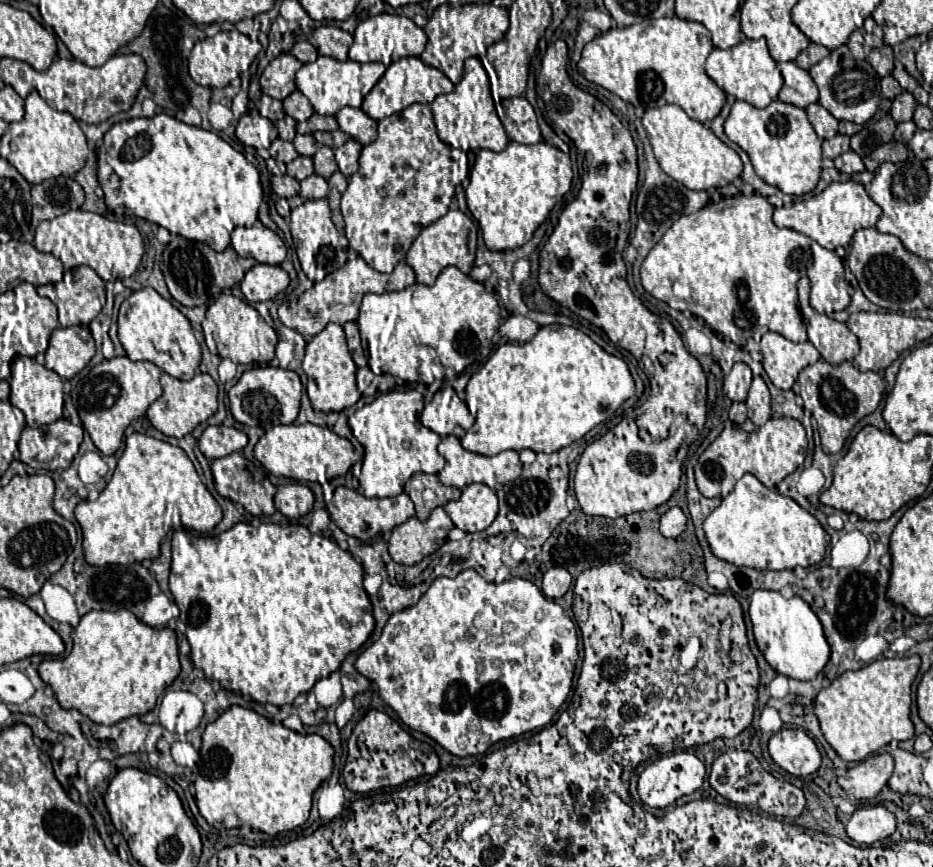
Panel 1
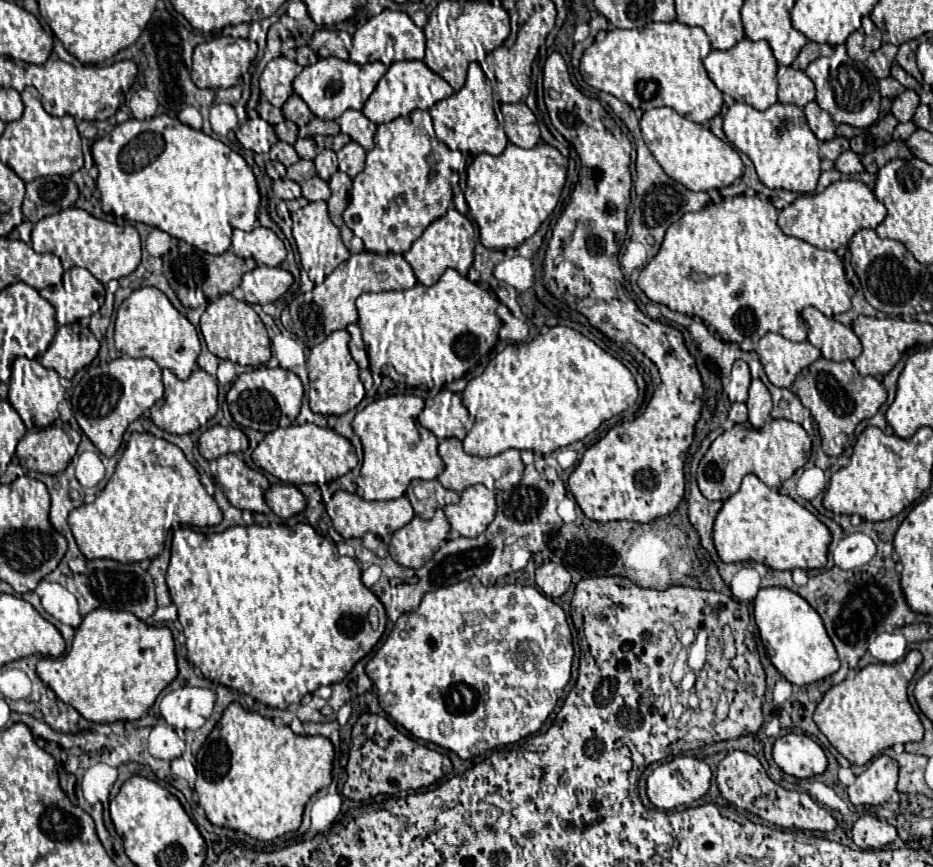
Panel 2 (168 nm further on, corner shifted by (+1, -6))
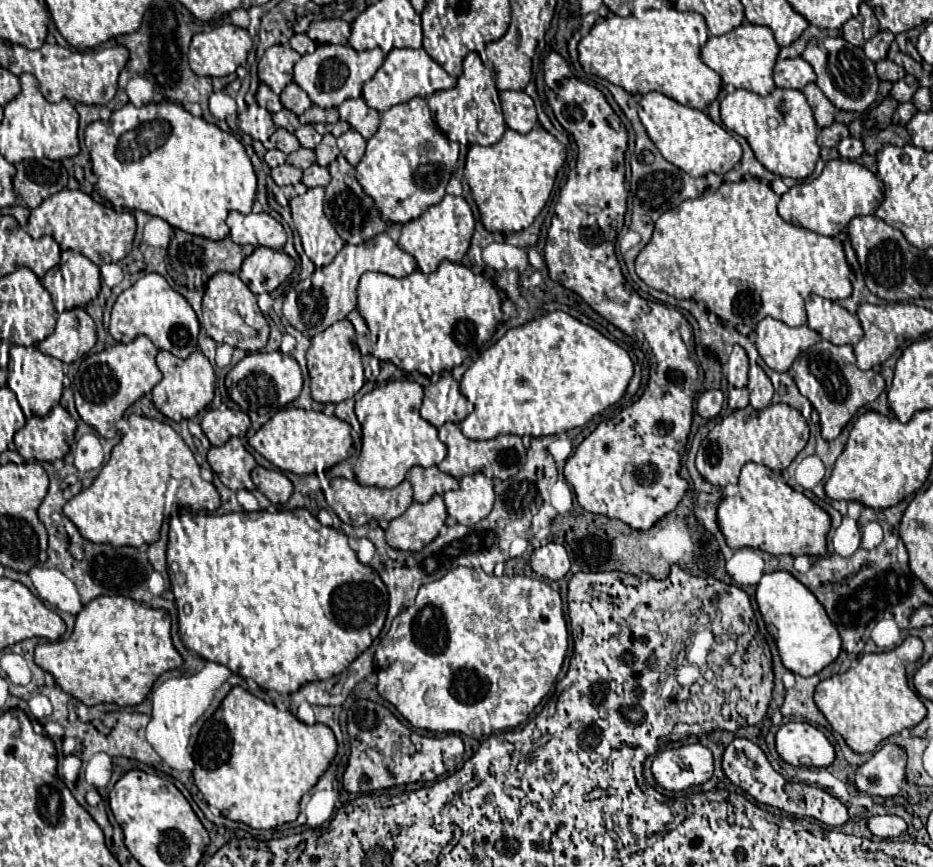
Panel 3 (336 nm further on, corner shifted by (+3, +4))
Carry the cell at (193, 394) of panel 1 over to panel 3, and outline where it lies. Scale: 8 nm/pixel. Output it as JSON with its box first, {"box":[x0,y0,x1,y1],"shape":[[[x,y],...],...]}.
{"box":[153,349,215,421],"shape":[[[199,349],[193,351],[187,359],[179,359],[169,351],[159,351],[157,365],[163,373],[163,379],[153,387],[153,405],[165,417],[173,421],[191,419],[209,407],[209,403],[213,401],[213,391],[215,391],[215,371],[209,359]]]}

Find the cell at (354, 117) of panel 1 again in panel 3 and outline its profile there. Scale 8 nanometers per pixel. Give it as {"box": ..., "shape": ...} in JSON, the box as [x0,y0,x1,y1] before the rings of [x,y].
{"box":[339,97,379,139],"shape":[[[363,97],[347,99],[339,105],[341,121],[347,121],[353,129],[357,129],[363,139],[371,139],[379,127],[379,113],[363,101]]]}

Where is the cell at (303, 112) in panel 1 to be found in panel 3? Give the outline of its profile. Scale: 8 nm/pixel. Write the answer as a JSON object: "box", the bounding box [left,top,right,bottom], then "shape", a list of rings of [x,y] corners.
{"box":[281,83,313,115],"shape":[[[289,83],[289,85],[283,89],[283,93],[281,93],[281,103],[283,103],[285,109],[293,111],[295,115],[305,113],[305,111],[313,105],[311,99],[307,97],[307,93],[305,93],[297,83]]]}

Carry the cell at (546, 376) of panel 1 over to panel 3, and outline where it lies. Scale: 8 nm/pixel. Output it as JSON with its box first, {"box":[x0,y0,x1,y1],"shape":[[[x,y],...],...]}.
{"box":[459,311,633,439],"shape":[[[553,311],[541,315],[521,327],[509,329],[495,345],[487,347],[479,359],[467,369],[460,382],[460,391],[474,405],[473,413],[459,425],[469,439],[493,439],[497,435],[557,435],[575,427],[583,427],[593,415],[617,403],[633,377],[633,361],[617,343],[609,341],[597,329],[579,319]]]}

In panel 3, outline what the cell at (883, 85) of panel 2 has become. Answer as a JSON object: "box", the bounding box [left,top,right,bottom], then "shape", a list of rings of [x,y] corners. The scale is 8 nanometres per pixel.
{"box":[875,59,905,83],"shape":[[[881,59],[881,61],[877,61],[875,65],[877,65],[877,75],[879,75],[879,79],[883,79],[883,81],[895,83],[895,81],[899,81],[901,77],[905,77],[905,69],[903,69],[901,65],[893,63],[891,59]]]}

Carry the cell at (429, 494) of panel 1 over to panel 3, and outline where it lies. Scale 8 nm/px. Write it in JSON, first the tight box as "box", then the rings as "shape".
{"box":[407,467,459,503],"shape":[[[413,467],[407,473],[407,481],[413,485],[413,499],[419,503],[429,501],[437,493],[437,484],[448,483],[448,491],[457,490],[459,482],[454,477],[441,472],[437,467]]]}

